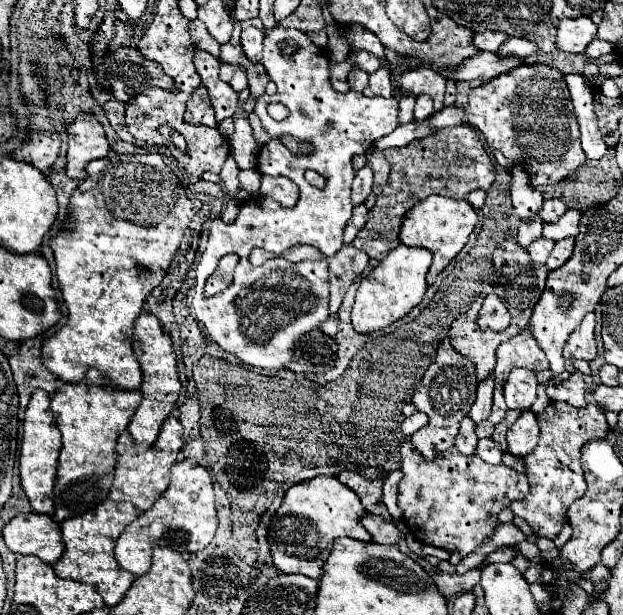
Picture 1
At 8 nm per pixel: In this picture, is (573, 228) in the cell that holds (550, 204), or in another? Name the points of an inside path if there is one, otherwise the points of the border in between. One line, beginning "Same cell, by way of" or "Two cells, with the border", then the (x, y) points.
Two cells, with the border (542, 222), (557, 222), (557, 219), (559, 219), (561, 215), (564, 215), (567, 212), (568, 208)

